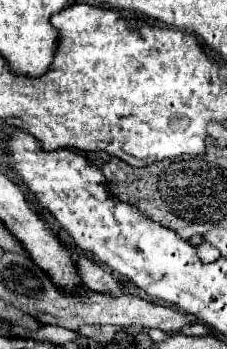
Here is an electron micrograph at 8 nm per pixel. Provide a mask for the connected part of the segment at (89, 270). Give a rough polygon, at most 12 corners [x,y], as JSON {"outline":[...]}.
{"outline":[[80,255],[76,269],[84,287],[120,293],[116,279]]}

